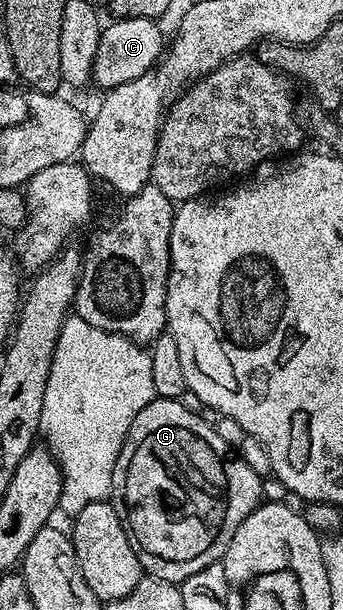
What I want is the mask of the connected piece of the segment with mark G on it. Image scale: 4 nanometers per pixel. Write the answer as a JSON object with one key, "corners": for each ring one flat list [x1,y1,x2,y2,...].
{"corners":[[155,399,148,402,144,411,140,411,140,415,132,419,132,427,126,432,126,438,122,444,122,450,118,452,112,475,112,504,119,519,122,520,126,534,130,537,132,551,136,551,136,559,149,576,171,583,181,583,184,579,188,579,188,575,196,575,196,571,204,571,204,567,208,567,213,561,222,561,226,556,227,547,232,543,232,535,236,535,240,523,244,523,244,519,248,519,250,512,258,508,263,500,263,478,258,477,257,471,248,462,241,461,226,446,225,439,204,418,197,417,188,406,182,404,181,400]]}

